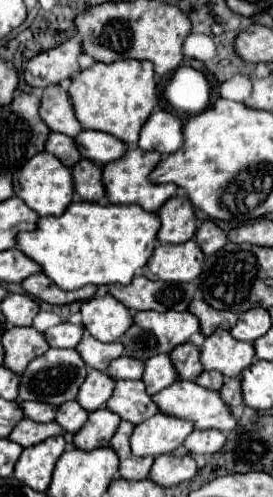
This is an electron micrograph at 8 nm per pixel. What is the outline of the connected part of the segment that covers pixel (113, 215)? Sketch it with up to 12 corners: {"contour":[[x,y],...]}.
{"contour":[[72,201],[16,245],[64,291],[128,285],[160,219]]}

